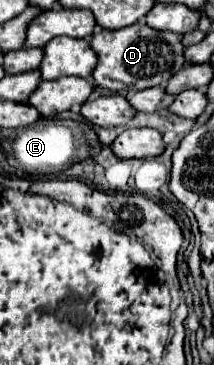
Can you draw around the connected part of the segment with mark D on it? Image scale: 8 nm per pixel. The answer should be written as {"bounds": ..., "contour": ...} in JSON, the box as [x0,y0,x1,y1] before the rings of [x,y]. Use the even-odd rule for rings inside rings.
{"bounds":[91,21,185,89],"contour":[[[143,21],[133,23],[131,27],[123,27],[119,31],[103,31],[101,27],[95,27],[91,47],[97,53],[93,79],[99,87],[105,87],[105,79],[121,81],[123,85],[135,89],[165,87],[167,79],[171,79],[171,75],[175,75],[175,71],[185,65],[181,39],[169,31],[155,31]]]}

